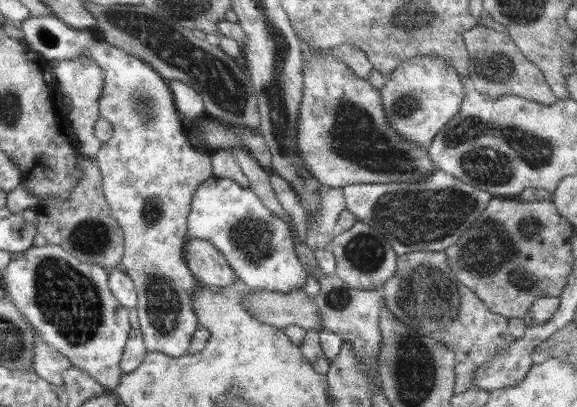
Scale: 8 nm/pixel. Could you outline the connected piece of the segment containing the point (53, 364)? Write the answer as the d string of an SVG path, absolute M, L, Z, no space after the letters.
M34 336L34 358L31 361L31 370L48 383L60 386L62 371L69 369L69 359L56 351L50 344L44 342L40 336Z

